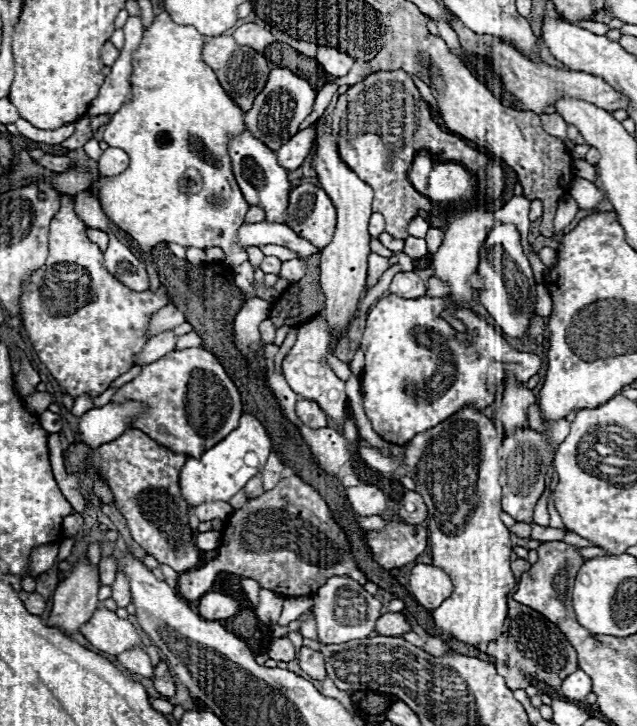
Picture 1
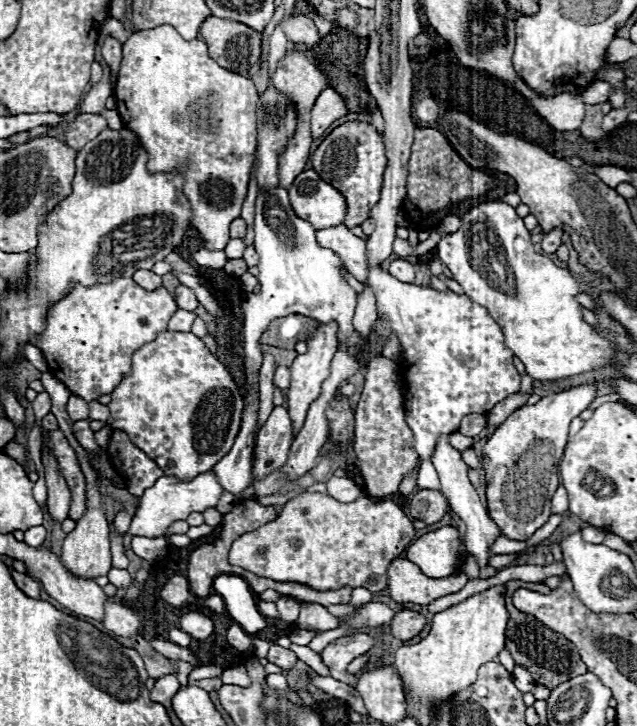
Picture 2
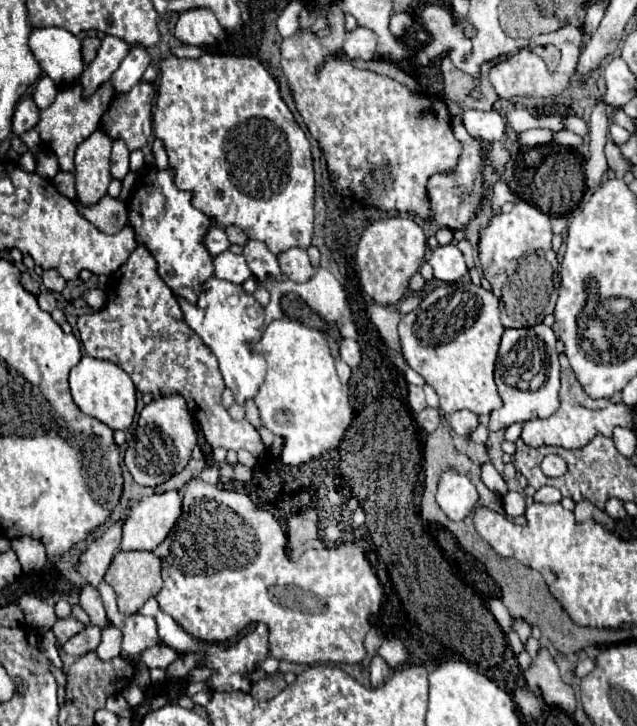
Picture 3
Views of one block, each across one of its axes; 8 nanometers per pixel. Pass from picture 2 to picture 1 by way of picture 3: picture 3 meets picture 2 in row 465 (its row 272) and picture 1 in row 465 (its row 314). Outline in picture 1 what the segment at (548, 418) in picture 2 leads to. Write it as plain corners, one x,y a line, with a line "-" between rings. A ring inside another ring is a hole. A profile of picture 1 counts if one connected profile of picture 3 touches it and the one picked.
516,430
514,434
506,436
500,448
500,454
506,456
506,466
502,474
502,510
510,514
516,522
532,522
534,506
544,492
544,472
552,458
550,444
546,436
538,434
536,430

